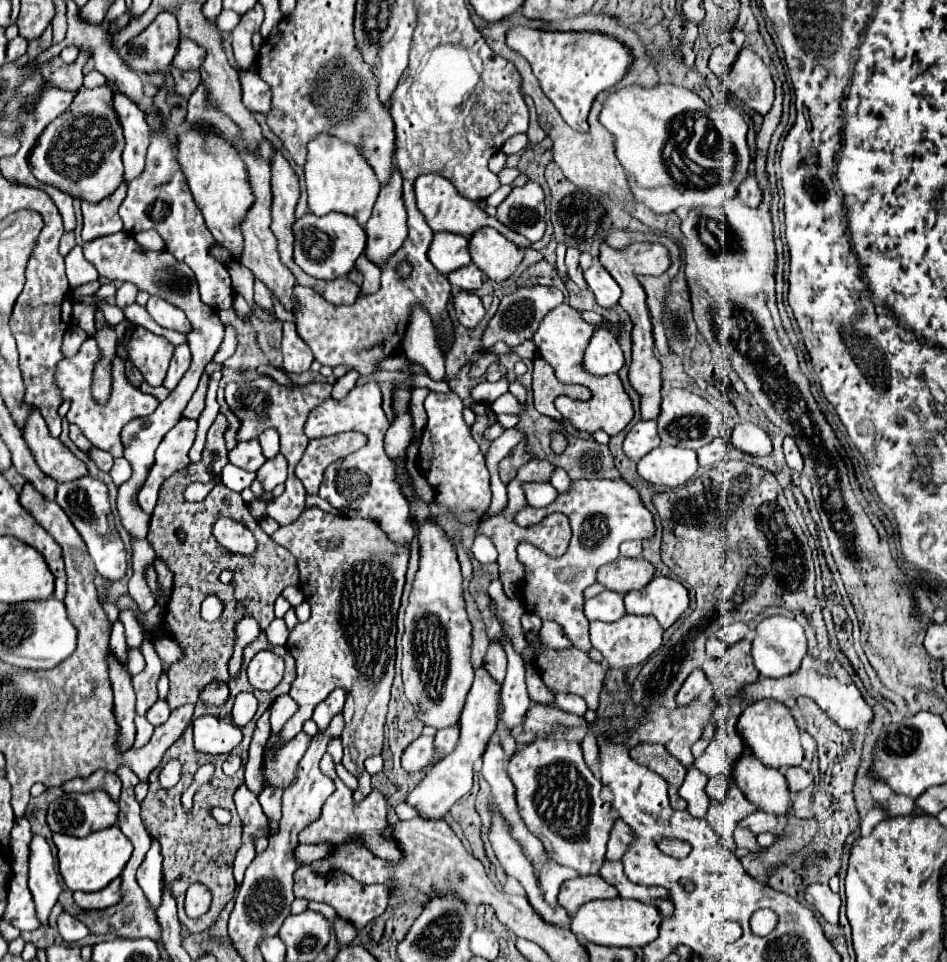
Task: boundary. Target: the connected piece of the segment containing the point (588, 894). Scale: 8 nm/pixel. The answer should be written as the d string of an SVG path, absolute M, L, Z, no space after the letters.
M590 875L564 881L558 893L558 903L568 911L570 917L574 917L584 903L592 899L614 899L614 897L618 897L618 891L614 887L610 887L600 875Z

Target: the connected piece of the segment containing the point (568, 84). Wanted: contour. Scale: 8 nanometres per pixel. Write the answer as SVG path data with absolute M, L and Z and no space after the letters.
M510 29L506 43L532 65L542 91L556 105L564 121L576 131L588 131L588 111L594 97L618 83L632 61L630 51L602 33L550 33L534 29Z

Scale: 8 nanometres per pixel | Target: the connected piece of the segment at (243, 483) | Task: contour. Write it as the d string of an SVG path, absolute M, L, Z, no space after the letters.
M226 465L222 471L220 471L220 477L224 481L224 485L232 491L242 491L244 487L250 487L250 483L256 479L256 473L250 473L250 471L242 471L238 469L236 465Z

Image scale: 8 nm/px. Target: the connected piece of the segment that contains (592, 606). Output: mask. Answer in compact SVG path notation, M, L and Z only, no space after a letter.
M604 589L600 595L596 595L584 603L584 615L590 621L616 621L624 613L626 611L624 611L622 595L616 591Z

